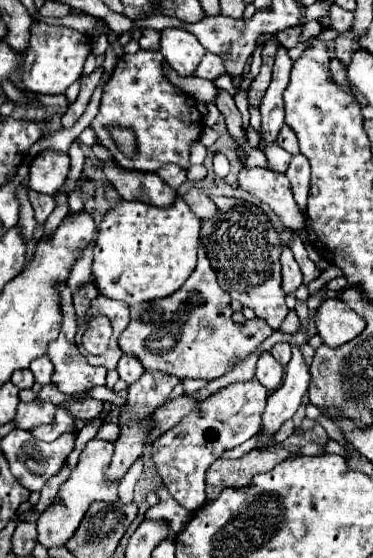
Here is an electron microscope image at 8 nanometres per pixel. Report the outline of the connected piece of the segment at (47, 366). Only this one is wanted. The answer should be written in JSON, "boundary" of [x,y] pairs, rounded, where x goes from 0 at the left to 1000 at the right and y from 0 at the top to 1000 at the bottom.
{"boundary":[[[110,638],[110,642],[94,642],[83,649],[83,667],[94,674],[94,685],[105,685],[110,692],[115,688],[131,688],[137,685],[137,645],[126,638]]]}

